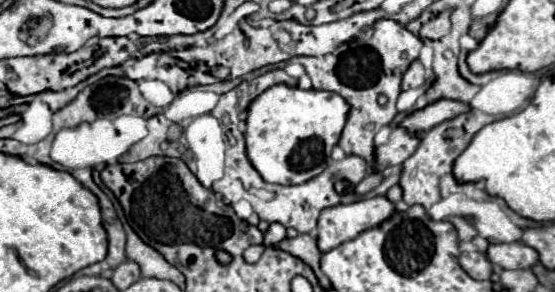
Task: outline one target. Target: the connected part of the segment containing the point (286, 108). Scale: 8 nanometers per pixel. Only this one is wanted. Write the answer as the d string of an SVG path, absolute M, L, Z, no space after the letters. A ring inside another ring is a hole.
M277 84L261 92L247 108L247 158L265 182L303 184L331 164L331 150L339 142L349 104L333 92L301 90Z

